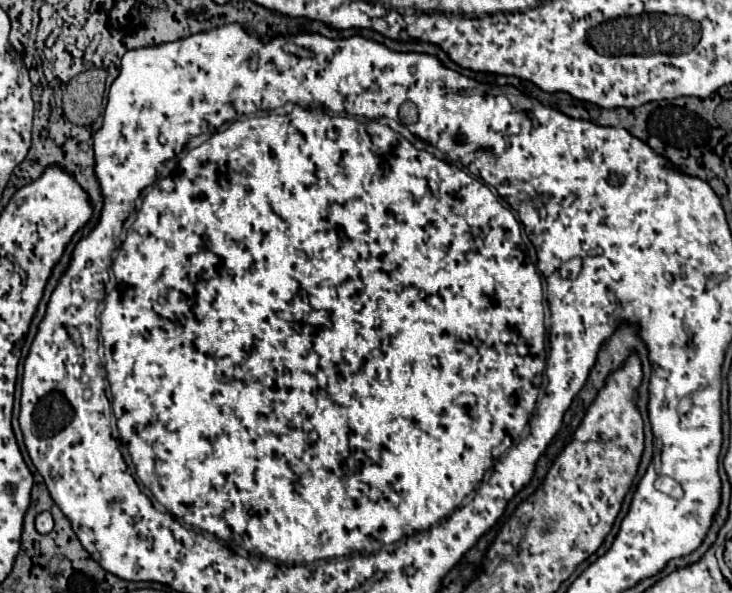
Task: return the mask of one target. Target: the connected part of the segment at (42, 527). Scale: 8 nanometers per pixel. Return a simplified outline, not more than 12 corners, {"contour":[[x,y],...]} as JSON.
{"contour":[[48,511],[36,517],[36,529],[50,533],[54,529],[54,519]]}

